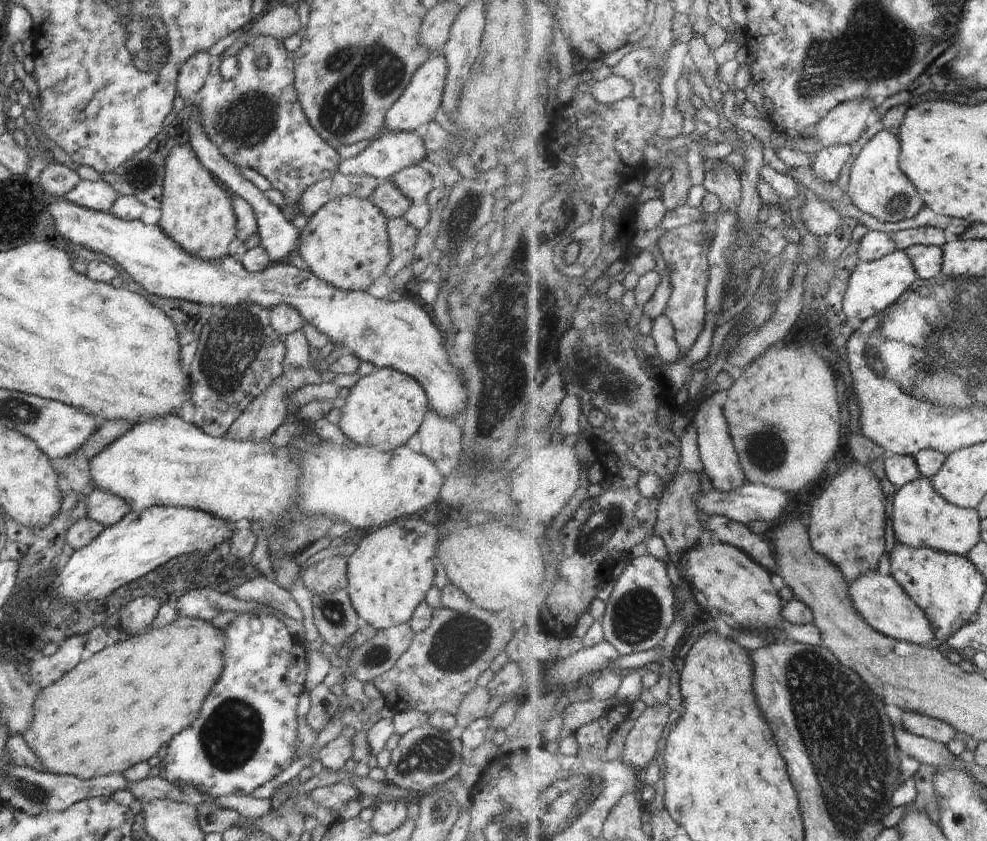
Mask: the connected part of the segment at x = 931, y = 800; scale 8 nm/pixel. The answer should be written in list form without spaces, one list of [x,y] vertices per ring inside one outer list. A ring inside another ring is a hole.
[[[922,763],[916,776],[918,797],[915,801],[916,807],[920,810],[926,810],[930,818],[936,823],[940,823],[942,818],[941,794],[938,792],[935,783],[938,770],[937,766]]]

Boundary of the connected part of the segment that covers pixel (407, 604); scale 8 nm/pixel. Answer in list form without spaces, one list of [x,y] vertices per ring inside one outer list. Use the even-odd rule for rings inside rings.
[[[402,517],[387,523],[383,528],[368,533],[355,551],[347,557],[347,577],[349,586],[347,592],[351,598],[354,611],[376,631],[398,624],[408,623],[417,606],[425,602],[426,594],[434,585],[434,557],[437,556],[440,540],[438,527],[418,518]]]

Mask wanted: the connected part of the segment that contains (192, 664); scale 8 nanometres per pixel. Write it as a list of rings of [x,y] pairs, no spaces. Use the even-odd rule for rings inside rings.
[[[180,617],[164,628],[156,628],[156,630],[147,628],[144,632],[130,636],[124,642],[106,646],[94,655],[87,655],[74,669],[64,674],[54,684],[37,691],[36,700],[32,706],[30,728],[26,728],[26,732],[22,734],[23,740],[34,752],[34,756],[38,756],[38,760],[42,762],[44,773],[56,774],[56,776],[71,775],[82,780],[123,773],[135,764],[148,761],[163,745],[168,745],[178,732],[182,732],[196,720],[206,696],[210,694],[212,686],[218,682],[218,676],[222,674],[222,648],[224,648],[224,631],[216,629],[211,623],[191,617]]]

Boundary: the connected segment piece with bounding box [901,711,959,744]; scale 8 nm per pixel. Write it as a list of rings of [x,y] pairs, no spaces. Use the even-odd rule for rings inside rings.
[[[905,711],[901,716],[901,722],[910,732],[944,744],[950,744],[959,732],[949,722],[914,711]]]

